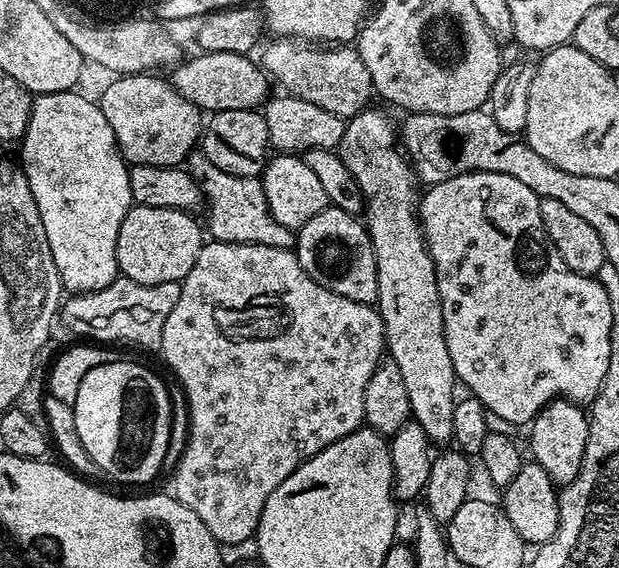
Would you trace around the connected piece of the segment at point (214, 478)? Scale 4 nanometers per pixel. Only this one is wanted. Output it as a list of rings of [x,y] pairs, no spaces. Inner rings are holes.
[[[220,240],[204,243],[197,254],[197,262],[193,262],[193,270],[189,270],[181,282],[181,295],[165,321],[165,330],[161,334],[161,355],[164,362],[175,371],[175,376],[187,395],[187,408],[191,411],[191,433],[187,436],[179,469],[175,472],[175,499],[189,506],[189,510],[193,510],[193,514],[197,514],[197,518],[209,526],[209,534],[213,534],[220,545],[243,544],[246,540],[248,543],[254,537],[261,510],[265,502],[269,502],[269,494],[273,494],[273,490],[277,490],[277,486],[281,486],[281,482],[285,482],[285,478],[289,478],[297,466],[325,450],[325,446],[364,427],[365,386],[369,386],[373,370],[377,370],[384,359],[386,347],[385,326],[379,317],[378,307],[353,302],[353,298],[341,298],[341,294],[333,294],[333,290],[325,290],[325,286],[313,282],[313,278],[301,270],[301,262],[297,262],[291,248],[230,244]]]

